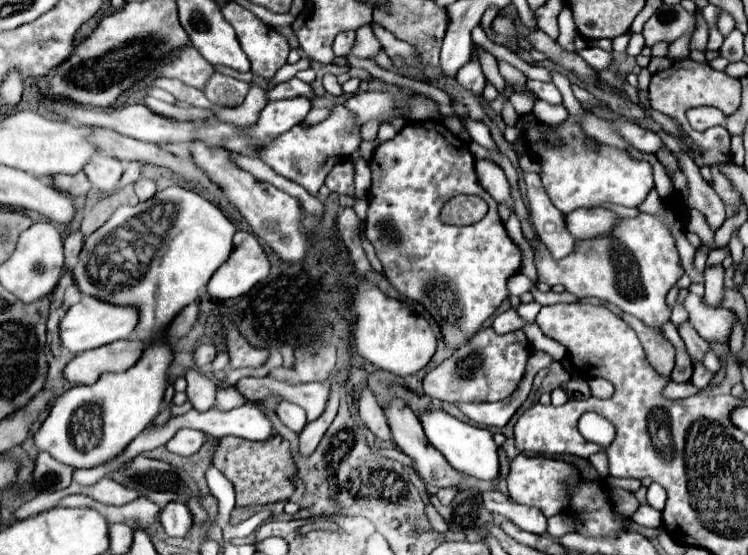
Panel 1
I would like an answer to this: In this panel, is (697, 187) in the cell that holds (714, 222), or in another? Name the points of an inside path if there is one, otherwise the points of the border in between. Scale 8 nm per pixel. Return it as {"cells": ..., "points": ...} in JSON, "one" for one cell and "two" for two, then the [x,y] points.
{"cells":"one","points":[[720,216],[716,203]]}

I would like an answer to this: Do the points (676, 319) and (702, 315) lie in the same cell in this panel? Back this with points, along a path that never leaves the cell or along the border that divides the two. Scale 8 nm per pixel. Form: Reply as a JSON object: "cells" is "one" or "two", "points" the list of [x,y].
{"cells":"two","points":[[688,321],[689,313],[685,309],[684,302],[688,294],[690,293]]}

